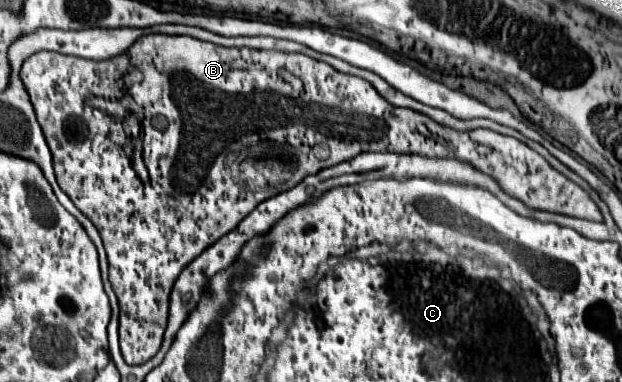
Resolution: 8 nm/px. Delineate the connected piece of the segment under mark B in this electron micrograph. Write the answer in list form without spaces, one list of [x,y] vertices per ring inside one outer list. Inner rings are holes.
[[[149,34],[139,38],[125,54],[101,62],[57,52],[37,52],[23,62],[21,80],[31,96],[37,120],[53,154],[53,170],[59,188],[73,200],[73,204],[77,204],[77,208],[81,208],[81,212],[85,212],[85,216],[89,216],[89,220],[93,220],[107,250],[109,282],[121,308],[119,344],[127,364],[143,364],[159,352],[167,324],[169,292],[181,270],[195,256],[231,232],[261,200],[271,198],[277,192],[285,192],[297,186],[305,176],[351,160],[361,152],[401,152],[429,158],[455,158],[495,178],[503,192],[509,192],[509,196],[521,200],[527,208],[593,222],[603,220],[599,208],[583,188],[551,168],[543,156],[523,142],[483,128],[457,132],[415,110],[395,108],[379,96],[367,80],[341,74],[329,64],[307,58],[305,54],[225,48],[191,36]],[[131,68],[137,68],[143,74],[143,80],[127,90],[145,110],[143,122],[133,116],[127,116],[123,122],[115,122],[105,112],[87,104],[87,98],[91,96],[119,100],[125,92],[123,78]],[[287,76],[299,78],[303,88],[297,92]],[[129,132],[143,132],[143,162],[149,172],[149,182],[139,180],[131,166],[131,152],[125,148]],[[253,138],[277,138],[279,144],[287,144],[291,148],[289,160],[297,162],[299,170],[293,172],[287,184],[273,186],[273,190],[271,186],[259,186],[259,198],[245,198],[241,184],[231,178],[223,160],[227,148],[245,148],[253,144]]]

